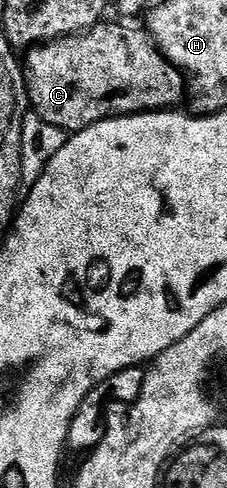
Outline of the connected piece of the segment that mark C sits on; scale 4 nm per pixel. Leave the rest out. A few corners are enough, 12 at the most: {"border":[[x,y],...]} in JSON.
{"border":[[143,27],[27,49],[35,119],[75,134],[172,110],[184,74]]}

